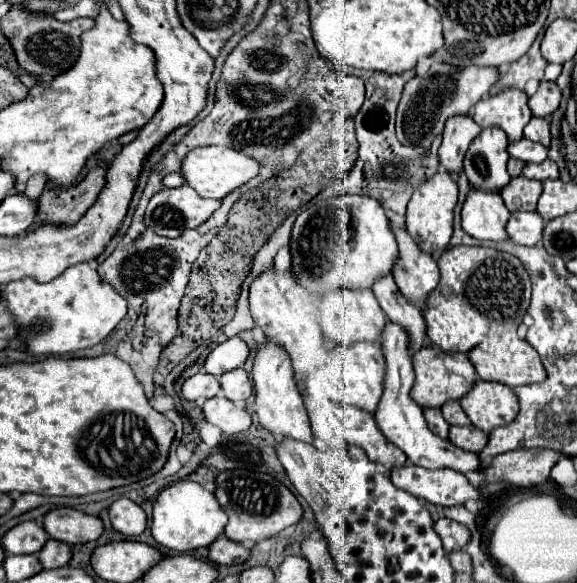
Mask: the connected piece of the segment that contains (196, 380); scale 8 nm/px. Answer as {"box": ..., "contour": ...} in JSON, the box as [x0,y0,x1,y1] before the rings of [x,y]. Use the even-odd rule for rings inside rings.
{"box":[182,373,220,401],"contour":[[[196,373],[192,377],[188,377],[182,385],[182,395],[188,401],[202,401],[202,399],[210,399],[220,395],[220,383],[214,375],[208,373]]]}

